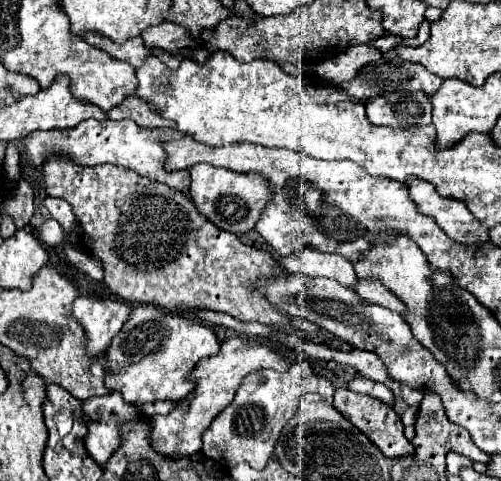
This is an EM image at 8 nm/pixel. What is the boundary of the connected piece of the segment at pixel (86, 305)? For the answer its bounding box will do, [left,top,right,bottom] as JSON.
[72,295,132,359]

